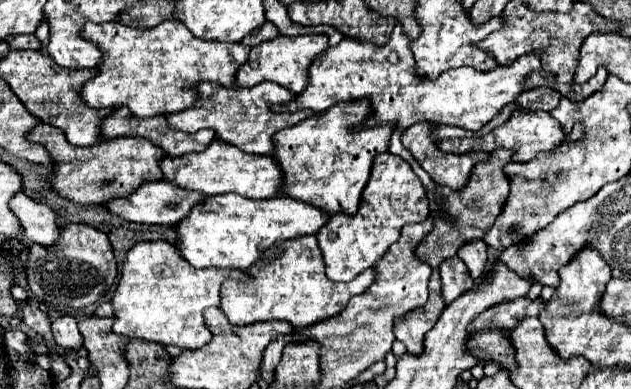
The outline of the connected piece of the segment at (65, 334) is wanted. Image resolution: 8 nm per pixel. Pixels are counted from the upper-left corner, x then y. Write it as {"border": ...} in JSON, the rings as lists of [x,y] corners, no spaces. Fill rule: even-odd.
{"border":[[[63,315],[51,325],[53,339],[63,351],[77,351],[81,347],[81,333],[77,329],[77,319],[71,315]]]}

